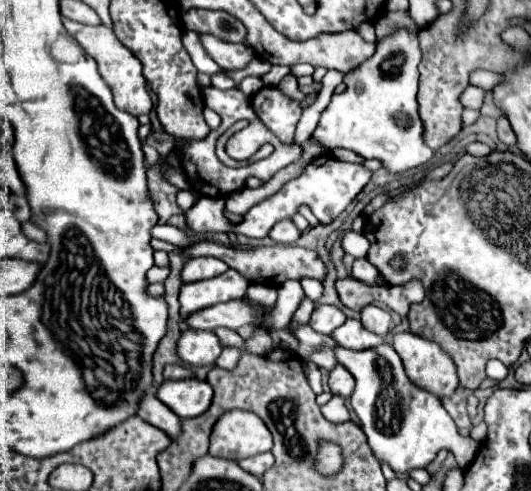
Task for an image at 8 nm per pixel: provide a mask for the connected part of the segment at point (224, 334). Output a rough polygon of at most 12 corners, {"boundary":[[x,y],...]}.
{"boundary":[[216,329],[220,343],[240,347],[244,343],[234,329]]}

